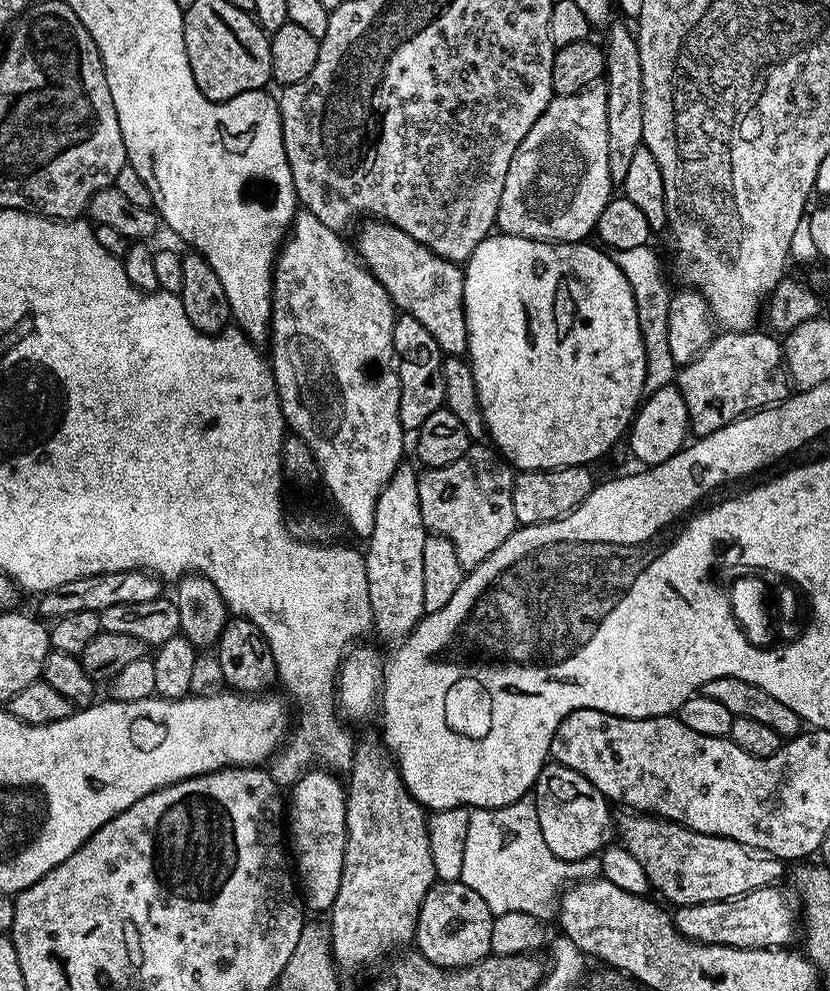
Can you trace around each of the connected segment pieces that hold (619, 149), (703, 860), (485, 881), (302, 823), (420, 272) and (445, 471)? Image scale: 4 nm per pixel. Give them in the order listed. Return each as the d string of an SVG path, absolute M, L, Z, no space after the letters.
M611 23L604 41L605 75L607 90L607 165L613 185L623 185L626 169L630 167L635 151L642 146L644 87L642 86L641 54L635 33L622 24Z
M624 814L628 816L619 817L618 836L619 843L634 858L638 858L638 866L646 874L649 885L656 888L668 900L673 900L673 905L701 904L702 902L714 902L715 900L729 900L735 896L746 894L750 890L766 888L777 883L776 880L783 874L786 868L785 861L778 859L774 854L757 848L747 848L742 842L734 842L725 836L711 836L701 832L691 832L683 828L673 820L665 820L651 814Z
M525 798L501 808L474 808L469 811L466 850L462 853L462 874L459 881L482 897L482 902L490 906L493 917L521 911L522 914L533 915L538 921L548 922L551 916L553 919L557 915L558 897L565 886L599 876L600 861L596 856L588 856L585 860L563 860L554 855L550 846L546 846L542 826L538 826L535 799Z
M309 770L292 785L290 803L286 808L286 832L290 837L290 852L294 857L294 868L302 885L302 900L313 913L324 914L334 906L334 898L338 898L338 886L342 878L342 862L344 861L344 843L348 828L346 822L346 788L339 784L337 777L328 770Z
M375 218L369 219L368 224L360 228L360 233L356 236L355 251L365 268L369 269L374 278L390 294L393 304L403 315L410 318L418 318L422 326L426 326L426 331L434 337L434 342L438 342L441 353L445 357L463 357L468 350L468 331L466 330L466 314L464 313L464 269L457 261L447 260L438 254L434 254L422 242L410 238L402 230L398 230L392 224L385 224L383 220Z
M484 442L473 443L454 462L437 468L424 468L419 473L418 506L422 510L422 522L429 533L444 536L454 546L454 554L458 554L458 562L466 570L477 568L510 534L516 531L518 525L514 514L514 498L512 497L512 482L514 469L495 447Z

